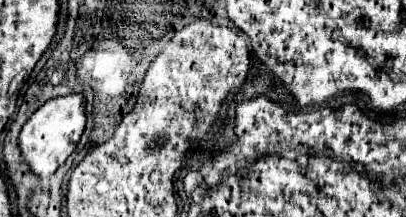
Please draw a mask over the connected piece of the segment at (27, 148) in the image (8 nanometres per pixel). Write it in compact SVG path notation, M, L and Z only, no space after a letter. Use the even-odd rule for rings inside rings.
M68 94L68 96L52 98L46 104L42 104L24 124L20 132L22 158L30 164L32 172L36 172L42 178L50 178L58 170L58 166L62 166L64 160L74 152L84 128L86 128L84 94Z

